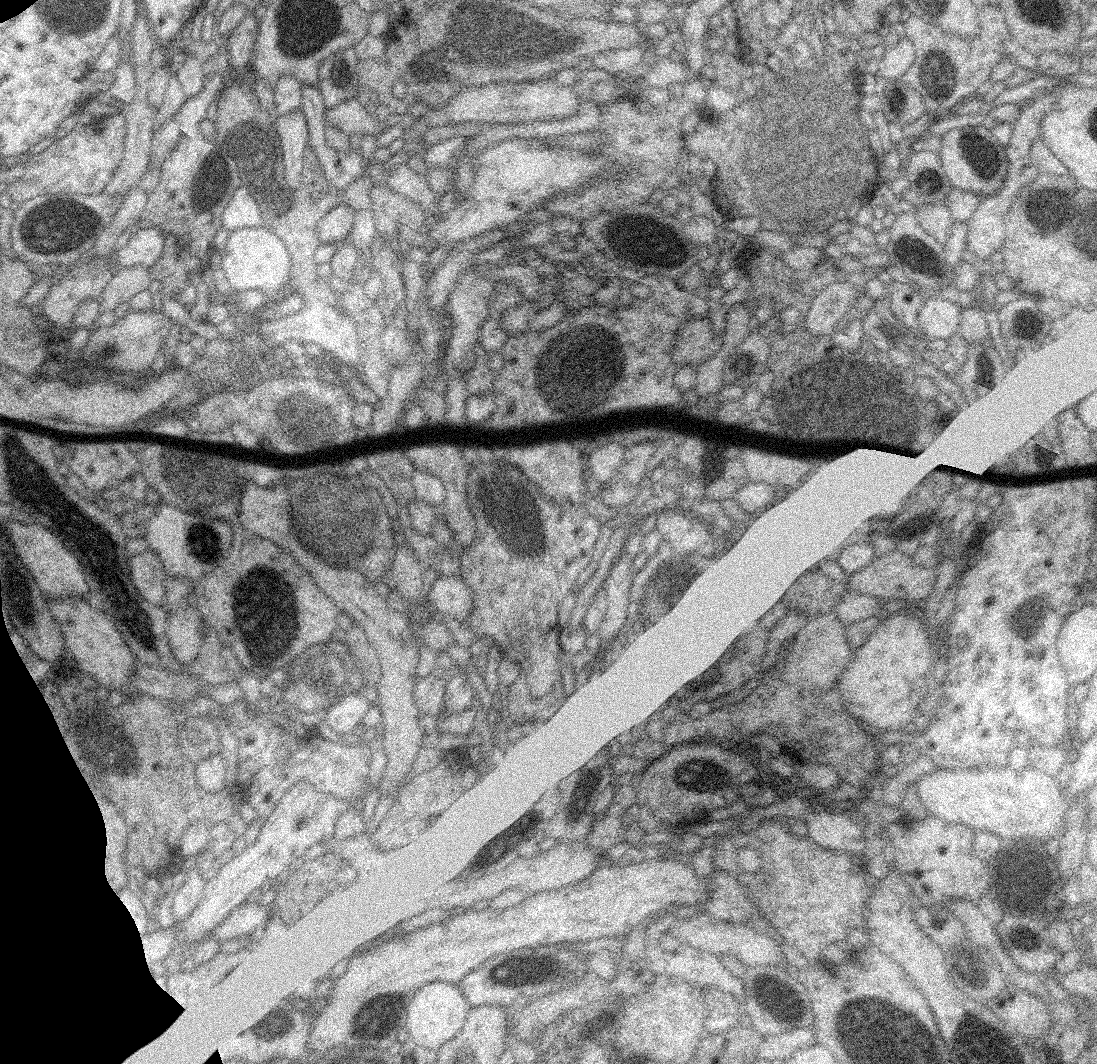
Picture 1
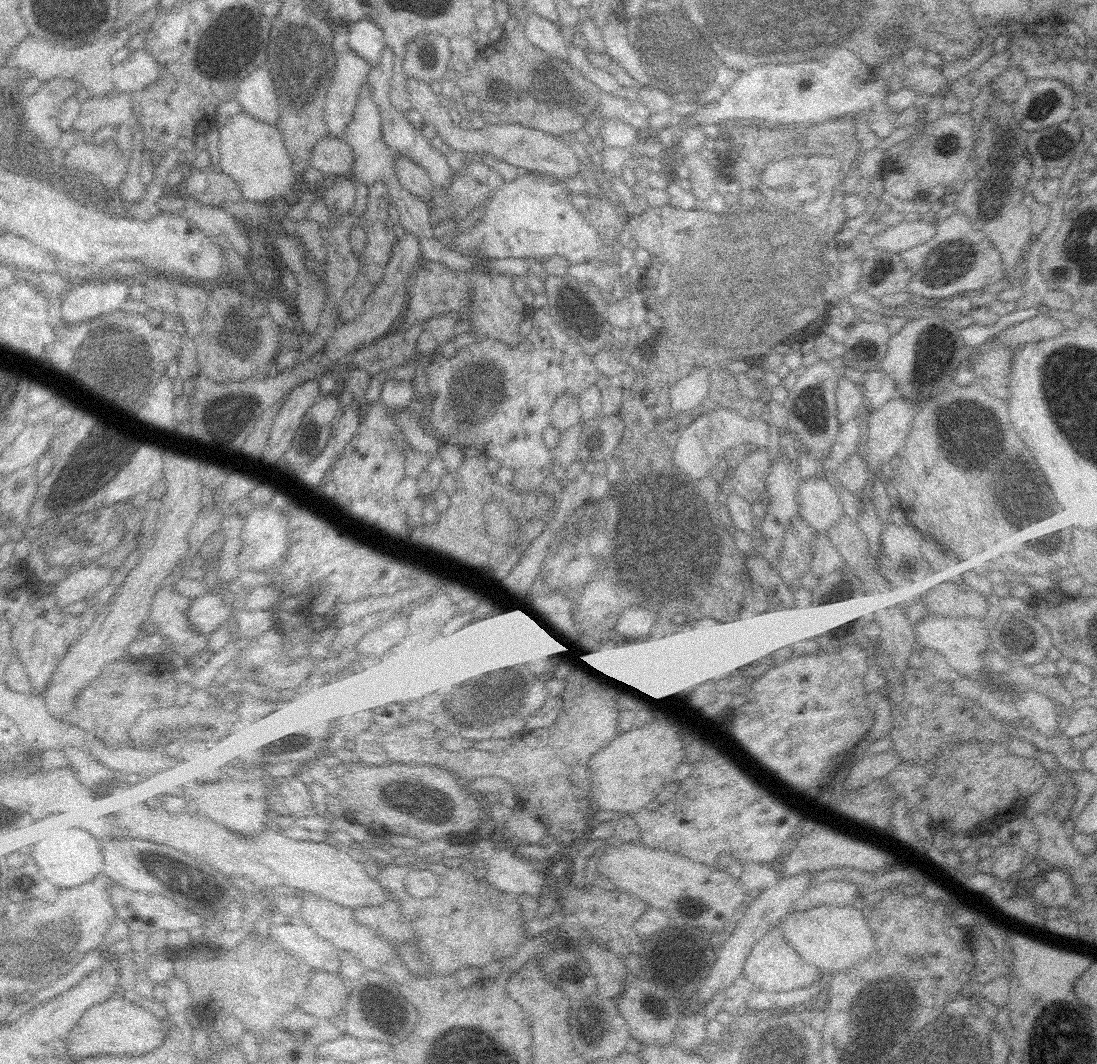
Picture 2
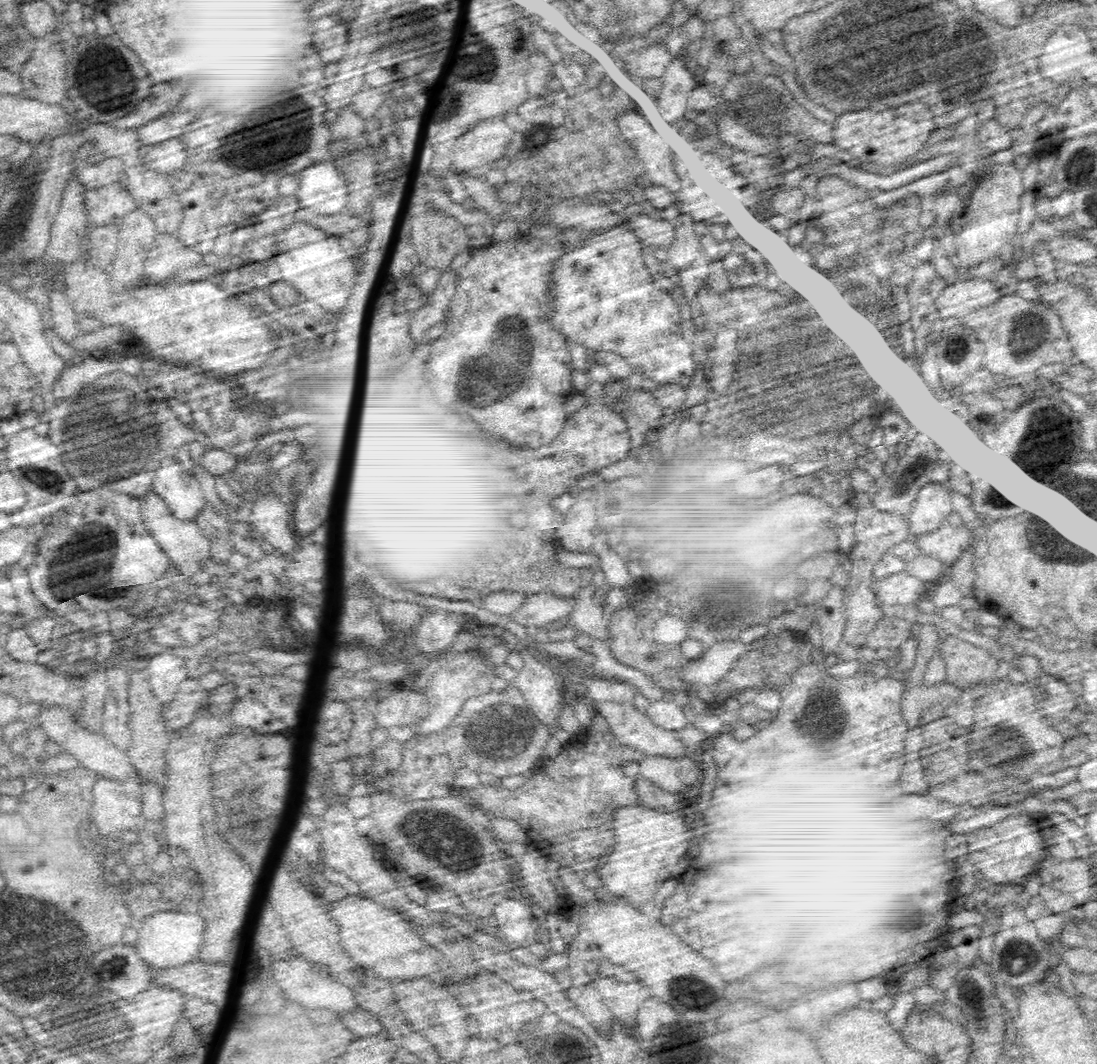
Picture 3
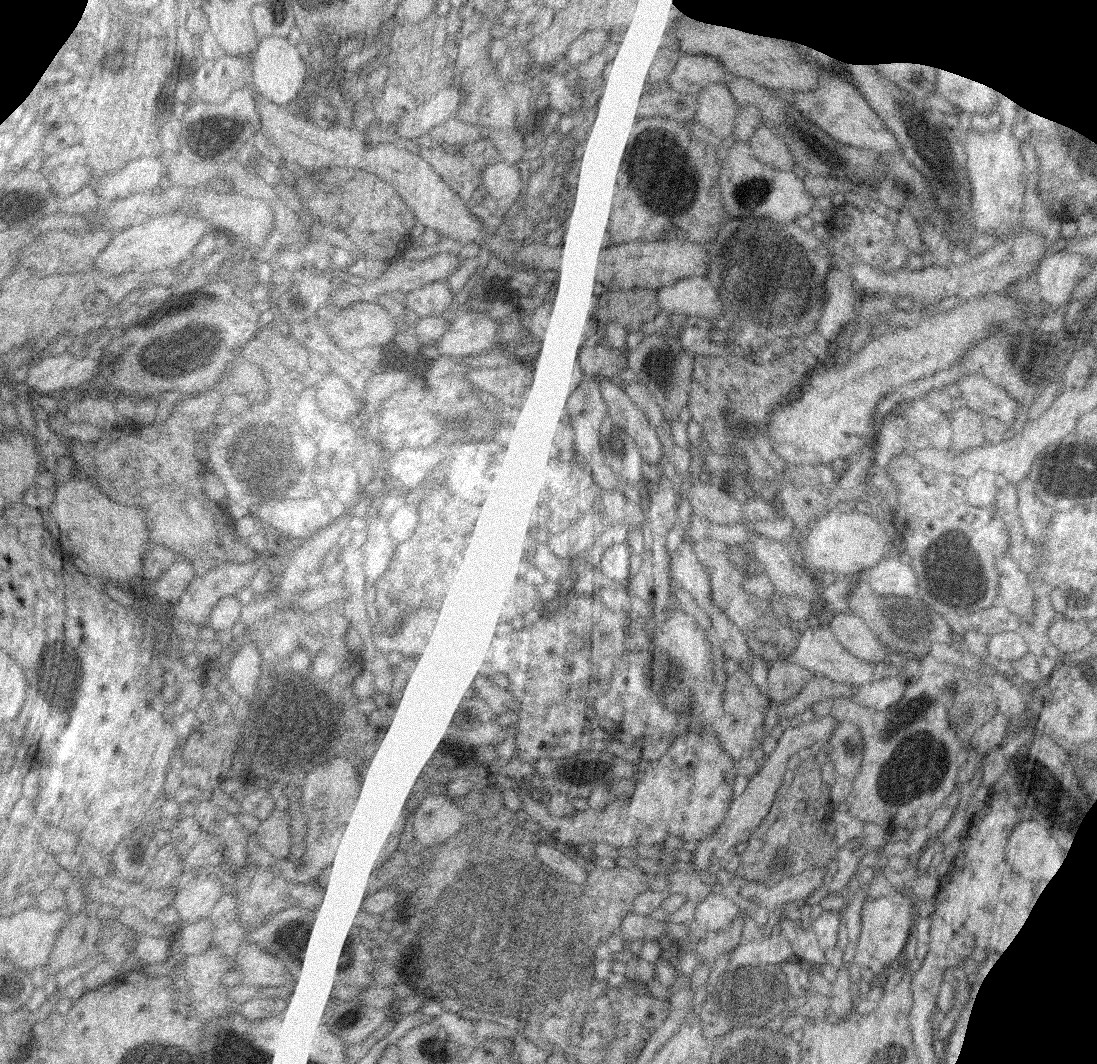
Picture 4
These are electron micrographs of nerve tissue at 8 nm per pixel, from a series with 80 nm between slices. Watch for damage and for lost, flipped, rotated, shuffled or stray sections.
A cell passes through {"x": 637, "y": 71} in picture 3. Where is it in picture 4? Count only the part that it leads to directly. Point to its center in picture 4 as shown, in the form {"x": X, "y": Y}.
{"x": 826, "y": 928}

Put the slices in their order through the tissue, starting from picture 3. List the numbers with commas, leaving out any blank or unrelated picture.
3, 4, 2, 1

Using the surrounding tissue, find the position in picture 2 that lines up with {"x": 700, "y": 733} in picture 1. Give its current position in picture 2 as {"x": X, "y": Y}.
{"x": 442, "y": 767}

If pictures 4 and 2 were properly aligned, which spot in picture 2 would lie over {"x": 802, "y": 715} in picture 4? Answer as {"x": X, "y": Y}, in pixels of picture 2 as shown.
{"x": 428, "y": 133}

